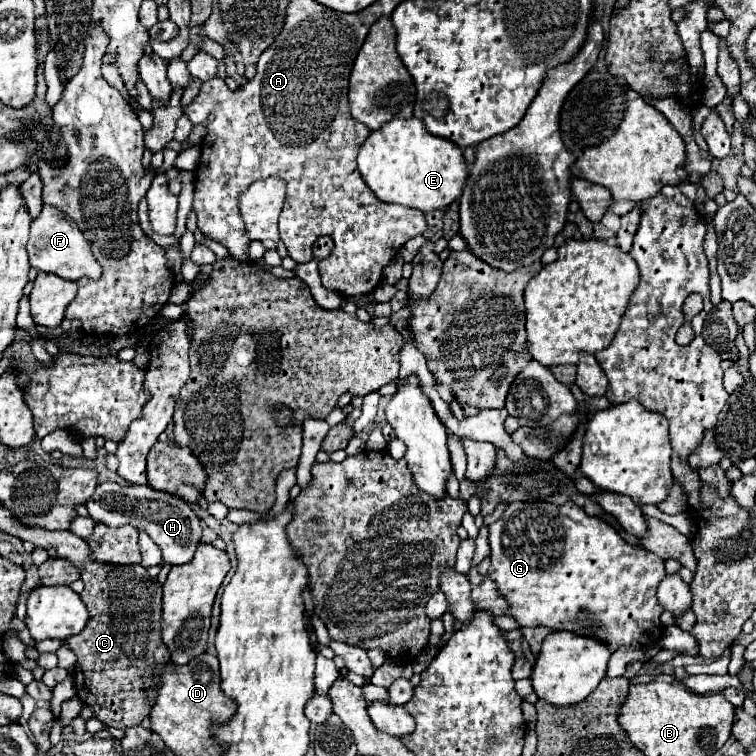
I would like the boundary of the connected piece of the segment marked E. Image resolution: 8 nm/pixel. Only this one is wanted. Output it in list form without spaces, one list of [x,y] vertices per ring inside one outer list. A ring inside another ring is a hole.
[[[394,118],[372,132],[360,146],[358,172],[378,200],[422,212],[446,210],[460,198],[468,176],[462,150],[446,138],[432,136],[418,118]]]

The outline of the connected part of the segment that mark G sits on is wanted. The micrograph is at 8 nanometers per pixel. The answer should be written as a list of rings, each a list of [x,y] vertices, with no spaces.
[[[514,502],[488,526],[488,532],[492,548],[488,576],[494,580],[498,594],[508,602],[508,616],[514,616],[520,628],[546,626],[552,632],[568,630],[578,636],[592,636],[608,644],[610,652],[616,652],[620,646],[646,648],[662,636],[660,614],[664,610],[658,604],[656,590],[666,576],[664,560],[644,548],[630,546],[604,520],[584,516],[582,522],[574,522],[550,502]]]

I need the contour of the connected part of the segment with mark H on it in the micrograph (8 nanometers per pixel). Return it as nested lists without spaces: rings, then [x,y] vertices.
[[[102,482],[96,486],[94,494],[86,500],[88,514],[94,522],[104,522],[106,526],[142,526],[148,536],[160,546],[162,562],[170,566],[180,566],[194,558],[194,550],[202,538],[202,524],[198,514],[182,500],[166,492],[158,492],[150,486],[120,486],[116,482]]]

